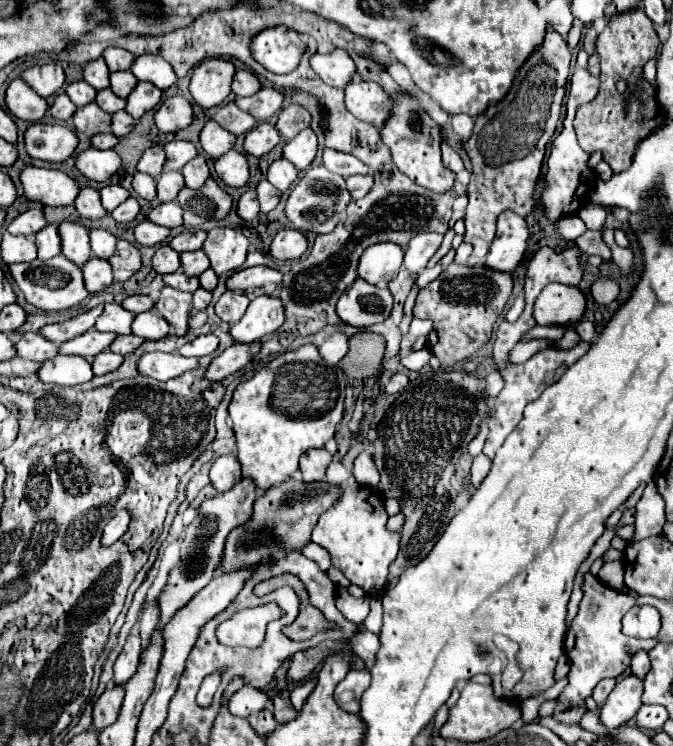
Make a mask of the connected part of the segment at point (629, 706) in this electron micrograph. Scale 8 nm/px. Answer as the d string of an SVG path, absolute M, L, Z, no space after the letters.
M632 674L620 680L600 710L600 724L618 730L622 724L630 722L642 706L642 688L642 680Z

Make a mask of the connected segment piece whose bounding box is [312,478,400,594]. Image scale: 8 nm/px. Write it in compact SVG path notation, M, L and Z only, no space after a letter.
M350 478L342 484L342 492L342 498L320 516L312 532L312 542L330 552L332 564L340 568L352 584L360 586L366 594L380 594L386 588L388 566L398 554L400 534L386 530L388 516L384 512L384 498L378 490L360 486Z

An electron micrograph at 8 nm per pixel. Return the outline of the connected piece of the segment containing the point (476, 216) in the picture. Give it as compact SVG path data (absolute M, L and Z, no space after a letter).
M548 30L544 46L520 68L506 98L476 118L474 132L466 142L472 178L468 184L468 206L464 216L464 242L474 246L468 264L478 264L488 254L500 212L514 210L520 212L520 216L528 216L538 208L538 200L534 198L536 182L542 172L546 144L556 132L569 76L570 50L566 48L566 40L554 30Z

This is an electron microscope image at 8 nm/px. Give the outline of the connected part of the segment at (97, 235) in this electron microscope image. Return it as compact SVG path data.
M90 230L90 246L92 246L92 254L98 258L108 260L114 254L114 246L116 246L116 238L108 232L108 230Z

